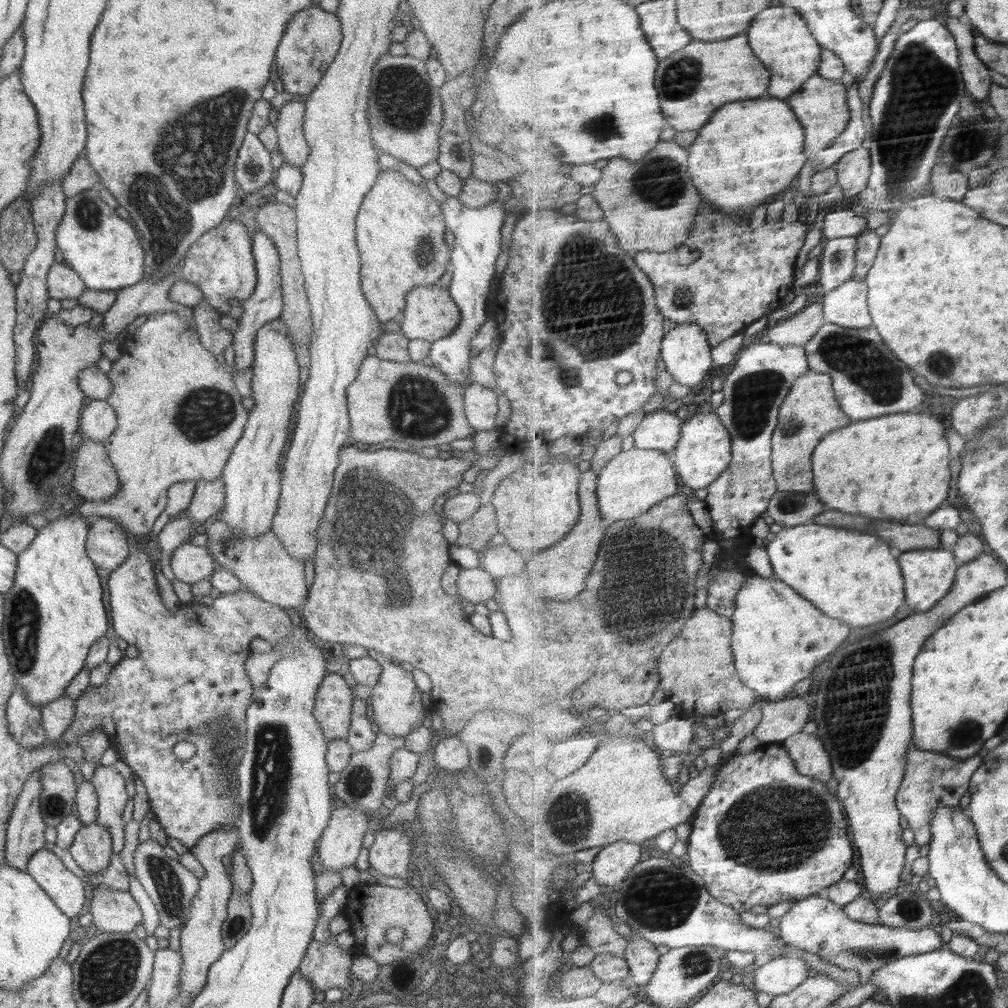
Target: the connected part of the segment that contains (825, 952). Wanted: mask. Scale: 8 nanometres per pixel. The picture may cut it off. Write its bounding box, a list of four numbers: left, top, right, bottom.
[780,894,944,984]

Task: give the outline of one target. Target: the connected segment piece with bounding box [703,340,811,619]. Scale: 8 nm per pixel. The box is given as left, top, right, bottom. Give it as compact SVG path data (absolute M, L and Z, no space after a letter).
M756 341L747 349L741 351L739 359L735 362L734 370L728 375L723 392L725 393L725 402L722 406L716 408L716 412L727 425L728 430L734 437L733 458L731 466L724 472L715 483L711 484L707 490L709 498L706 500L709 505L711 516L713 517L715 534L717 541L733 542L735 548L722 549L717 556L717 561L734 561L733 566L727 570L722 570L716 577L703 580L703 586L708 589L709 597L707 606L713 608L721 615L729 616L731 619L738 608L738 594L746 586L748 580L752 580L754 572L746 563L750 551L755 546L753 526L761 518L764 512L768 511L772 505L772 500L780 492L779 483L775 477L775 466L773 464L773 437L775 430L779 427L781 409L788 395L791 394L794 384L798 382L800 376L804 376L811 371L811 364L807 354L807 348L804 345L781 345L770 341L769 343L760 343Z

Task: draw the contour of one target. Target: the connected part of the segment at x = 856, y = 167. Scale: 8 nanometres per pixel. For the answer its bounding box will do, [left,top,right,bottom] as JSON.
[838,143,873,208]

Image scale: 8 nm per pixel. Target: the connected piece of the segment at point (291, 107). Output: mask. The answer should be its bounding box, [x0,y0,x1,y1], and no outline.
[276,100,309,167]

